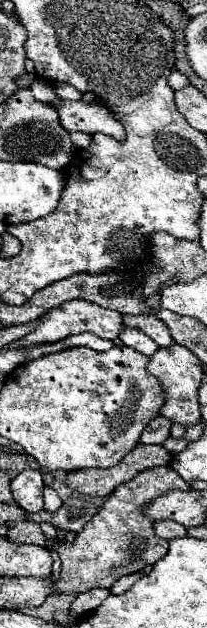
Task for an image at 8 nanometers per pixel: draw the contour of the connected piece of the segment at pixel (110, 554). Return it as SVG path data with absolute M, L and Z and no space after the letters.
M151 467L139 473L135 479L123 483L111 497L105 499L99 513L77 533L75 541L61 543L57 553L63 561L61 565L61 579L57 581L59 593L85 593L93 587L113 587L113 583L131 573L143 571L147 565L157 563L163 555L167 555L167 541L157 537L153 531L151 519L143 513L143 507L149 501L155 501L163 493L169 491L191 491L191 485L177 475L171 467Z

